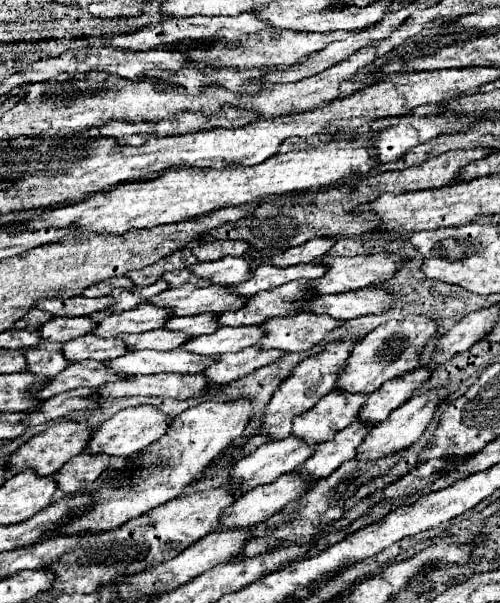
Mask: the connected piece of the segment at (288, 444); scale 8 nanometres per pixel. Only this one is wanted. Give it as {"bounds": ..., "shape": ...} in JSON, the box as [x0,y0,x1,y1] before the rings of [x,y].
{"bounds":[230,435,316,495],"shape":[[[290,435],[286,439],[276,439],[276,441],[268,441],[266,445],[258,447],[254,453],[250,453],[248,457],[240,459],[234,467],[234,471],[230,473],[232,481],[230,485],[236,485],[236,495],[242,495],[258,485],[266,485],[266,483],[272,483],[276,477],[284,475],[284,473],[290,473],[294,469],[298,469],[306,459],[310,459],[316,451],[316,445],[308,445],[306,441],[302,441],[300,437],[296,435]]]}

